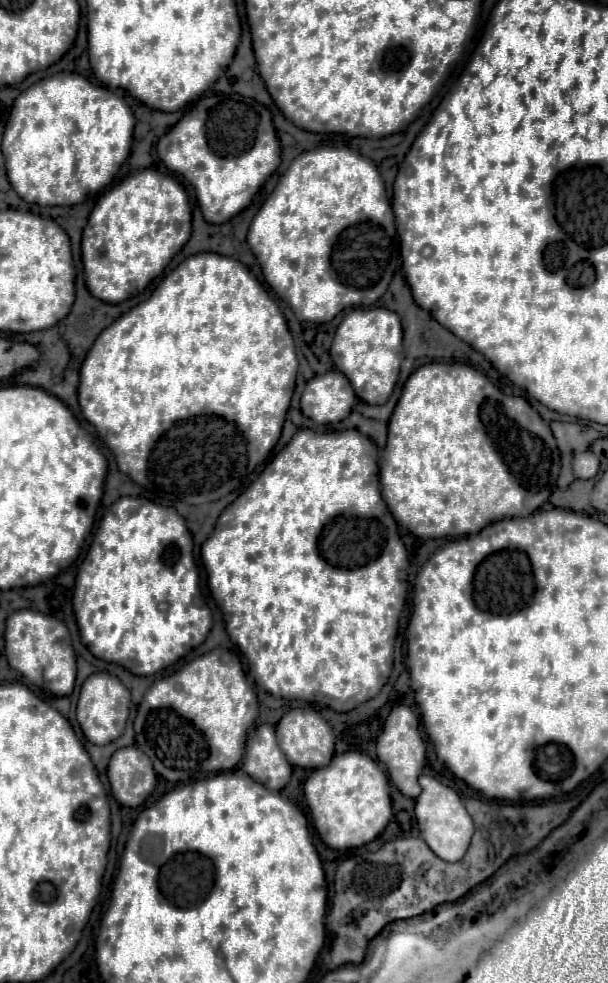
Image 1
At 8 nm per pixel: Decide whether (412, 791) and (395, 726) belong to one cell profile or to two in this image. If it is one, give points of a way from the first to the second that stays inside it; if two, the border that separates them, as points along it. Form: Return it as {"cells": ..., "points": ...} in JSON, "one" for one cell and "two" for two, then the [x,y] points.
{"cells":"one","points":[[383,750]]}

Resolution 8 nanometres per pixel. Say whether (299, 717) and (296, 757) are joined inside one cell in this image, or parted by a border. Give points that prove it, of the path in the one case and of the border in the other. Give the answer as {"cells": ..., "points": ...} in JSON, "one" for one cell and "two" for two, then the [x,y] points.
{"cells":"one","points":[[290,717],[288,746]]}

